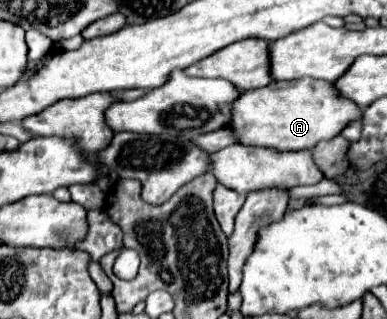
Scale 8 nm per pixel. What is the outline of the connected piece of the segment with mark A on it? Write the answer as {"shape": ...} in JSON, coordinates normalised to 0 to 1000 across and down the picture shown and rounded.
{"shape":[[[806,241],[703,254],[687,273],[636,285],[605,317],[599,354],[605,373],[594,398],[610,411],[625,455],[708,461],[718,473],[806,467],[817,448],[879,423],[899,386],[935,373],[935,342],[915,317],[884,304],[863,260]]]}

